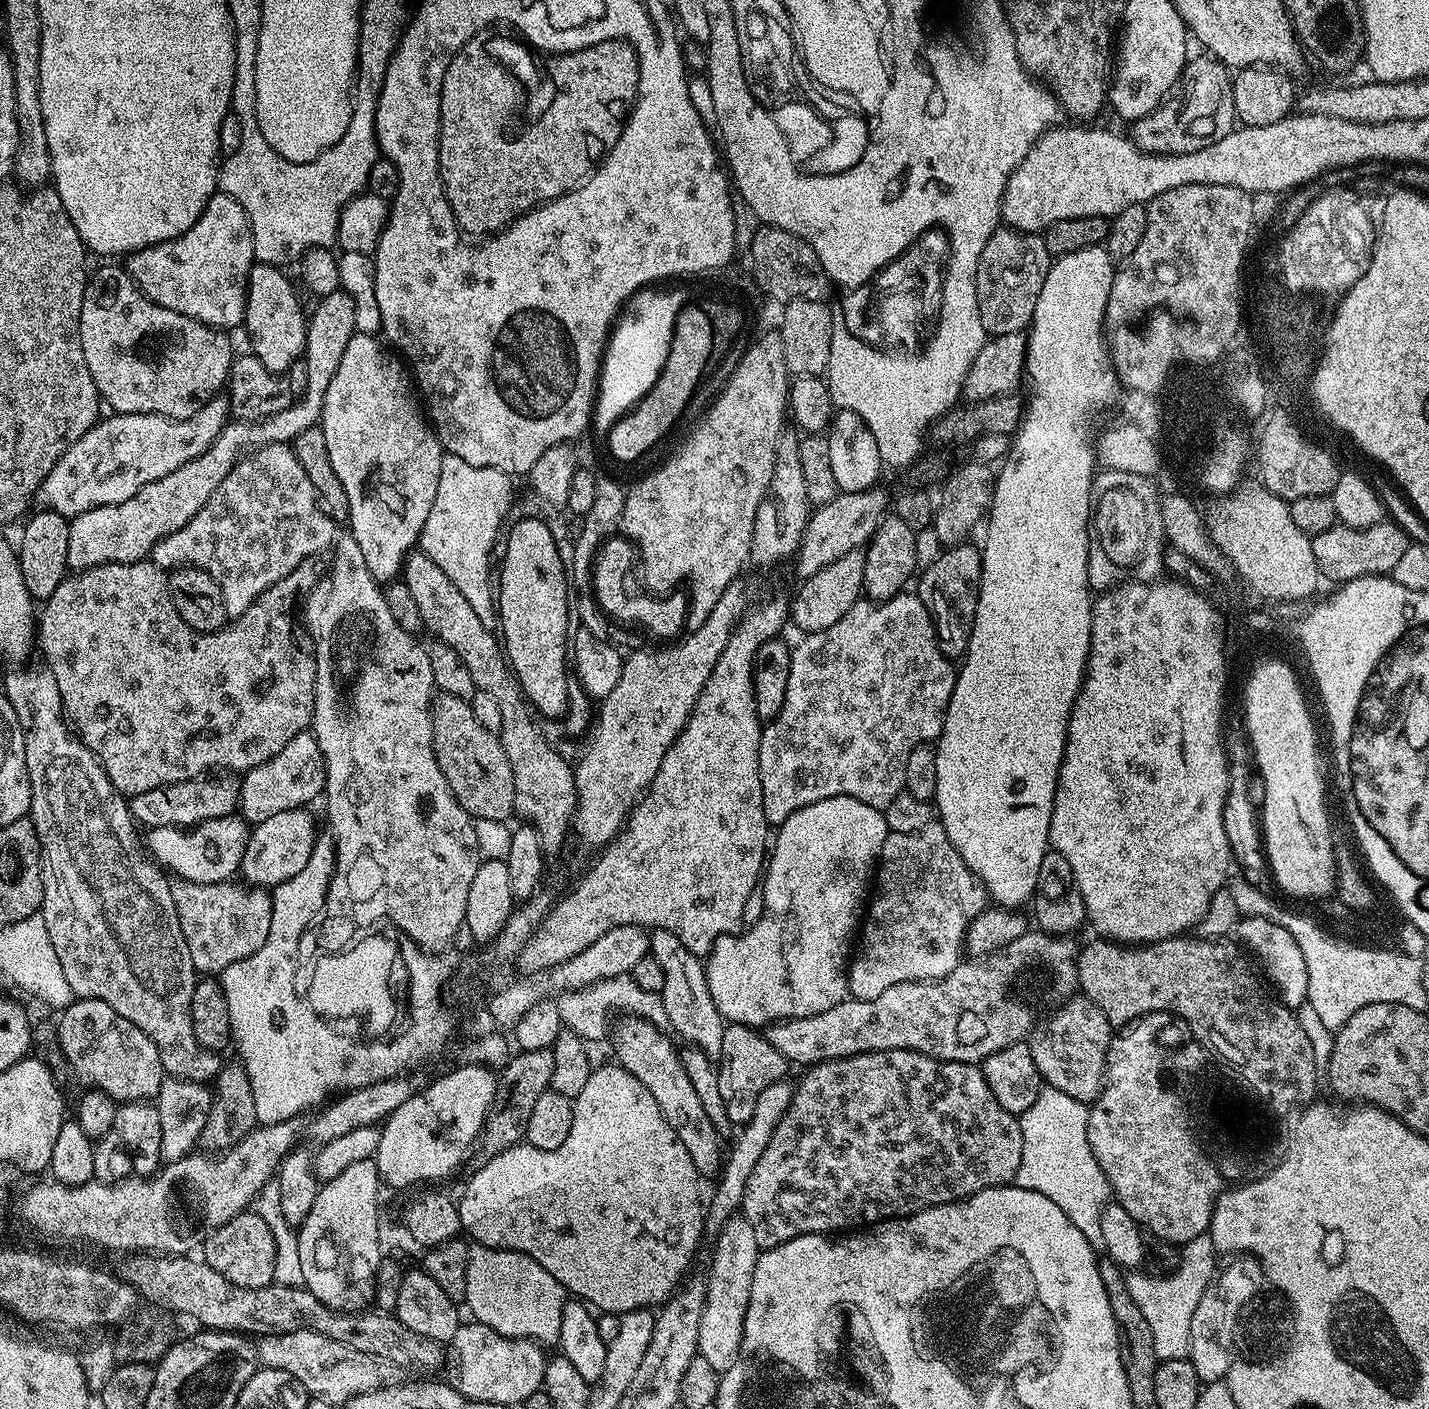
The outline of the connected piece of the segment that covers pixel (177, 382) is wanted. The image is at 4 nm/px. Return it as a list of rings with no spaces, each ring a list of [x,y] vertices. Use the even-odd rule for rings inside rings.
[[[104,262],[100,269],[88,277],[88,285],[82,298],[80,315],[80,337],[82,354],[94,378],[94,386],[100,391],[100,399],[108,404],[113,413],[158,414],[175,420],[190,418],[207,400],[217,395],[228,383],[228,372],[232,368],[234,351],[225,333],[211,328],[201,320],[166,310],[149,300],[132,277],[116,262]]]

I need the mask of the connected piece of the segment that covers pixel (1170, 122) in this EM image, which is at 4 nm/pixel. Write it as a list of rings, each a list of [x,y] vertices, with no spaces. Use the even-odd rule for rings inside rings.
[[[1193,55],[1185,64],[1175,94],[1169,95],[1150,114],[1131,121],[1130,139],[1136,147],[1153,156],[1194,154],[1194,150],[1214,146],[1214,142],[1226,138],[1237,127],[1229,69],[1211,55],[1203,55]]]

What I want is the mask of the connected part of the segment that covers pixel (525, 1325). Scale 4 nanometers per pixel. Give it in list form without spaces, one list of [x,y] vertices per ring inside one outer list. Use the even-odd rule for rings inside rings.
[[[472,1246],[468,1249],[463,1303],[468,1304],[475,1323],[490,1326],[490,1330],[503,1336],[549,1346],[560,1339],[566,1290],[546,1266],[538,1266],[526,1254],[507,1252],[505,1248]]]

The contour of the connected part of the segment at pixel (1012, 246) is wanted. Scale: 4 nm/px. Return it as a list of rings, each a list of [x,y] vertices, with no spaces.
[[[1001,226],[986,242],[982,258],[978,258],[976,293],[978,294],[978,314],[982,314],[982,326],[989,337],[1002,334],[1024,332],[1032,323],[1034,306],[1038,306],[1038,294],[1042,294],[1042,282],[1052,268],[1053,256],[1046,250],[1043,235],[1034,232],[1020,232],[1017,228]]]

